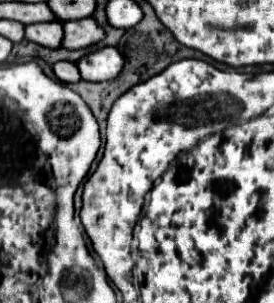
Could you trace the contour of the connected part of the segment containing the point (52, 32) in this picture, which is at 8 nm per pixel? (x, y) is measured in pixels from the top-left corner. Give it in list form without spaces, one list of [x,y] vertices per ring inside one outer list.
[[[56,21],[34,23],[34,25],[26,27],[26,39],[28,41],[40,43],[40,45],[50,47],[50,49],[56,49],[62,45],[62,35],[64,35],[62,23],[56,23]]]

